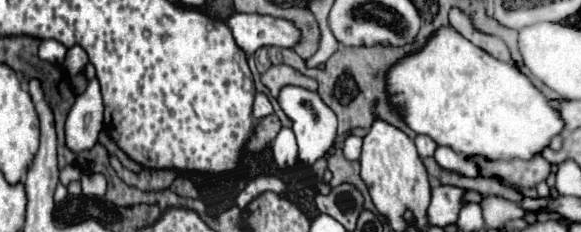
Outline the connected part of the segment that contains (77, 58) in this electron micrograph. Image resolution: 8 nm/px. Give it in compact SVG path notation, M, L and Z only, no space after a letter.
M74 45L74 47L68 49L66 59L64 59L64 69L70 75L76 75L80 69L84 69L86 63L88 63L88 55L86 55L86 51L80 45Z

